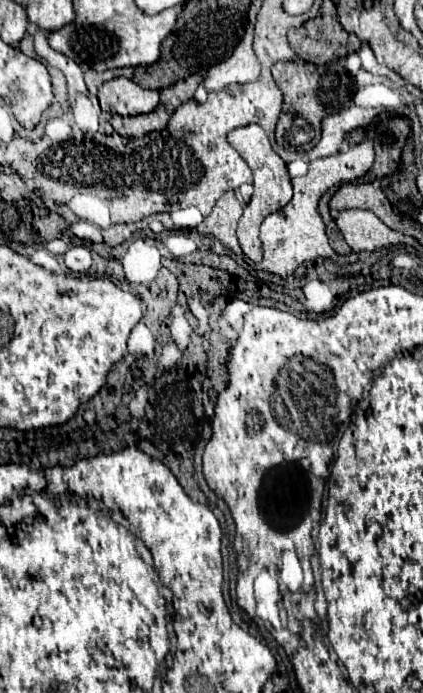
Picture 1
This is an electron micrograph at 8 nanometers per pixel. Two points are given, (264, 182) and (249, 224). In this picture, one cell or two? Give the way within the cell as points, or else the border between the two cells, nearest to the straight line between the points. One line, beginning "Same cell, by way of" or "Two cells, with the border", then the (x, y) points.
Same cell, by way of (257, 203)

